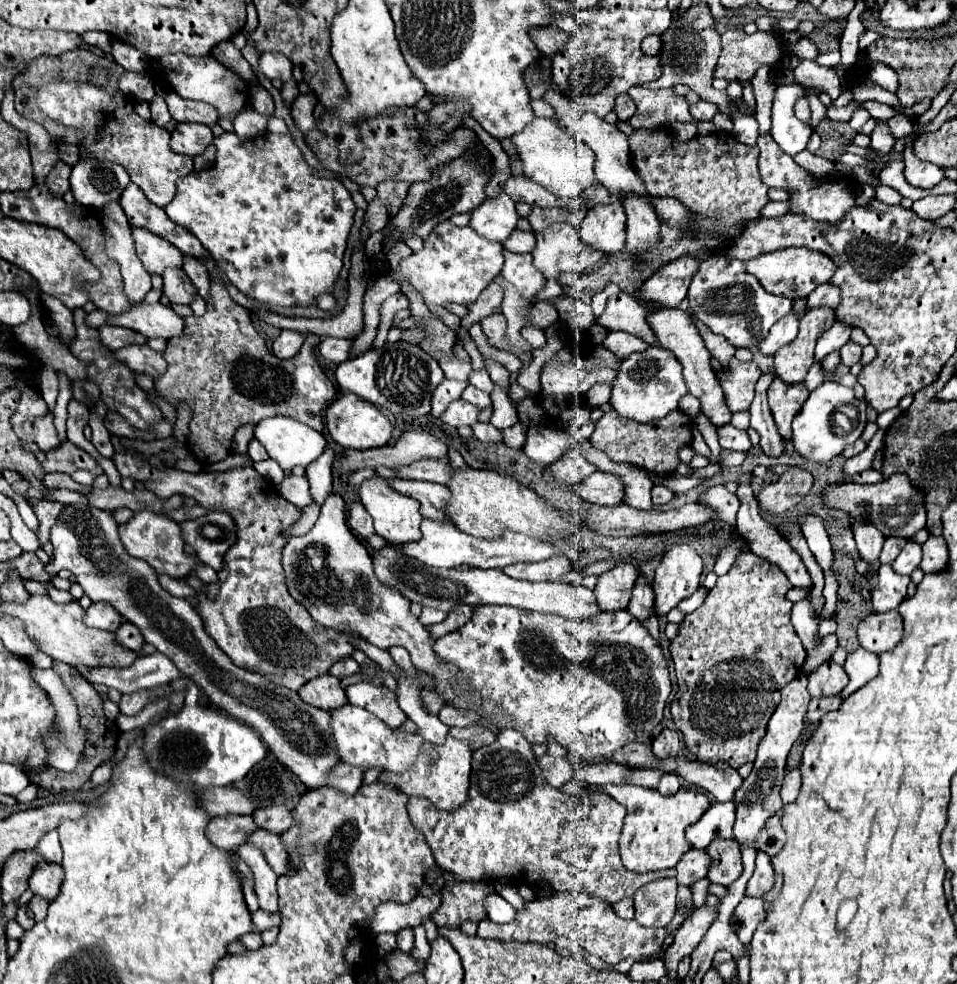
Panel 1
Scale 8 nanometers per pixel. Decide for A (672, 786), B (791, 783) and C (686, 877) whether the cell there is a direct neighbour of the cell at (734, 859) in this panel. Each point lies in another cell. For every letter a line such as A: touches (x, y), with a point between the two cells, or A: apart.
A: apart
B: apart
C: touches (709, 862)

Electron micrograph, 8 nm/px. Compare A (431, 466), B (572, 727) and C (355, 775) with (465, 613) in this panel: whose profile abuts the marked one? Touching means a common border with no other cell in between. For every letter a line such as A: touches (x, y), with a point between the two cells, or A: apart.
A: apart
B: touches (459, 627)
C: apart

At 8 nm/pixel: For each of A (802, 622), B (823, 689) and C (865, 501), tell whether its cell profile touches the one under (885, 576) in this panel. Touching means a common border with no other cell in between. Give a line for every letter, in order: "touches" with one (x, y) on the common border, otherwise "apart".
A: apart
B: apart
C: apart

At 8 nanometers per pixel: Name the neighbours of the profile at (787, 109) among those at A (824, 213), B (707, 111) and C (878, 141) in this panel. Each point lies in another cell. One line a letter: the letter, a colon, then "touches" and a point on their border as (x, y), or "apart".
A: touches (779, 145)
B: apart
C: apart

